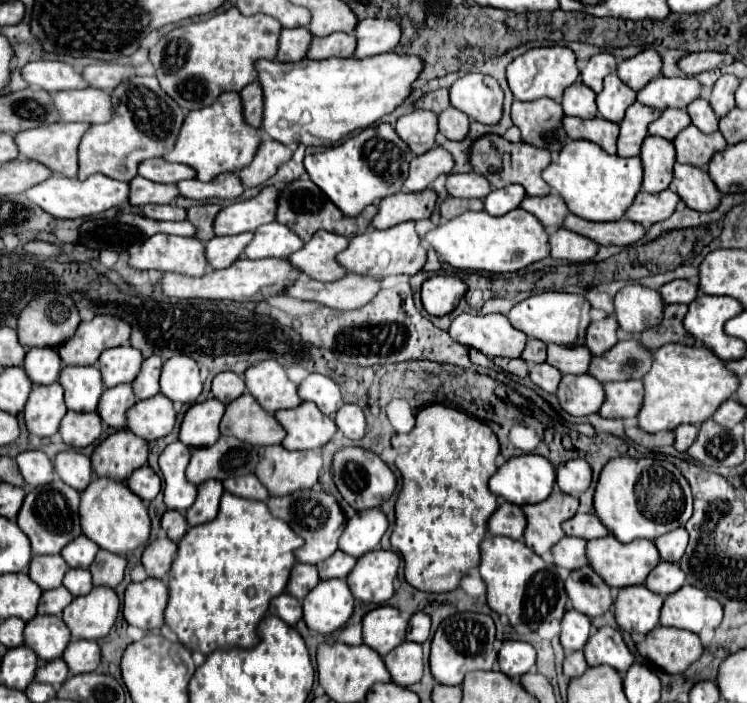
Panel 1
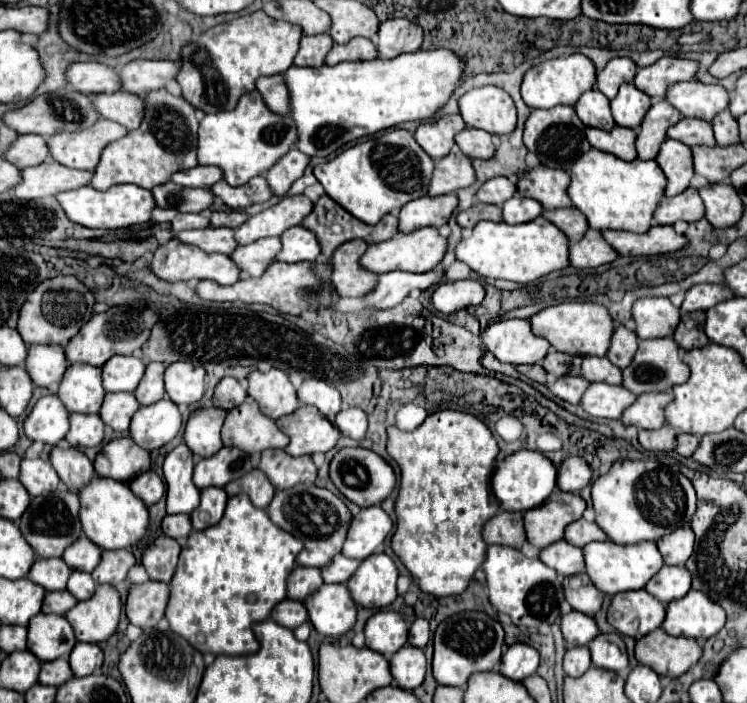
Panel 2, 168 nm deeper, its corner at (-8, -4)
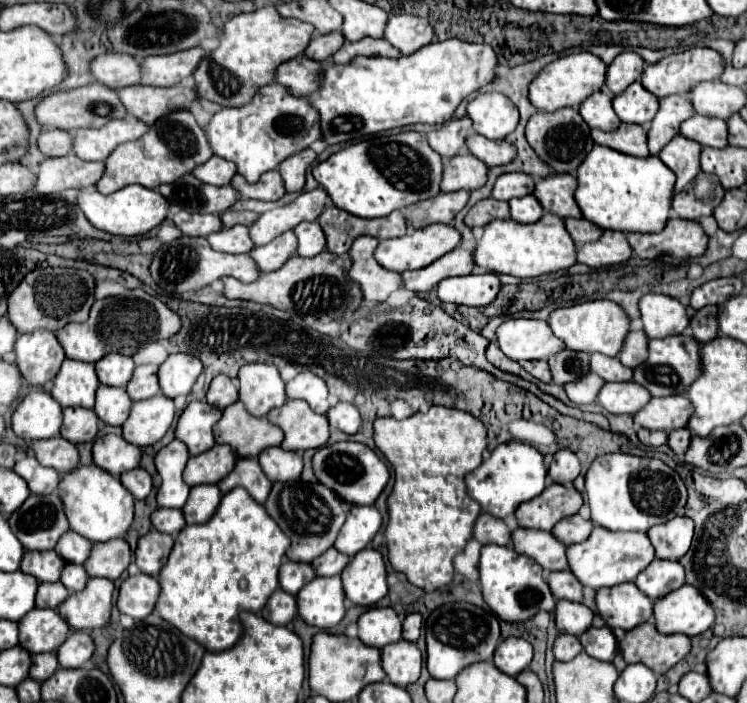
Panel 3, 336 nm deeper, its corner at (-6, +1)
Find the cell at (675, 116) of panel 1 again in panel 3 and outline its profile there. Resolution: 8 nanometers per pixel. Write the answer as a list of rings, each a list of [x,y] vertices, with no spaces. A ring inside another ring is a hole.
[[[691,116],[679,128],[679,134],[699,142],[701,146],[711,148],[725,148],[727,146],[727,124],[725,120],[705,118],[705,116]]]

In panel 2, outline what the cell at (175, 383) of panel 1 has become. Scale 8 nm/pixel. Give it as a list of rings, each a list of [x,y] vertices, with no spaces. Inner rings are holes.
[[[177,361],[165,371],[165,391],[173,403],[197,403],[205,393],[205,369],[199,363]]]

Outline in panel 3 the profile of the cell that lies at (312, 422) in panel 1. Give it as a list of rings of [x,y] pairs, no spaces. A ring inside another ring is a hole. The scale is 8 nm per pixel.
[[[287,400],[281,408],[271,410],[267,420],[285,432],[283,450],[321,448],[329,440],[327,416],[315,414],[303,400]]]

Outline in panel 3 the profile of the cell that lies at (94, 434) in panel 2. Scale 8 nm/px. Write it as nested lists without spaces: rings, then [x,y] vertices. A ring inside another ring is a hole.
[[[65,408],[63,410],[65,424],[61,428],[61,436],[65,436],[69,442],[91,442],[97,436],[97,414],[87,408]]]

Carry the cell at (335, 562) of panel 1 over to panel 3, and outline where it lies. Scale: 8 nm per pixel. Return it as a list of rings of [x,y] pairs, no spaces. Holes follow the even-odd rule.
[[[331,548],[325,554],[321,554],[319,558],[315,558],[313,568],[317,572],[317,576],[337,576],[343,572],[343,568],[349,564],[349,556],[341,554],[339,550]]]

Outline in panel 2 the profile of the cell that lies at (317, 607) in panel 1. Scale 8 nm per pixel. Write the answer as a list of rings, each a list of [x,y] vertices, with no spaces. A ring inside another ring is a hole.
[[[323,583],[309,599],[303,601],[309,613],[309,621],[321,635],[339,637],[355,625],[357,607],[351,599],[347,585]]]

